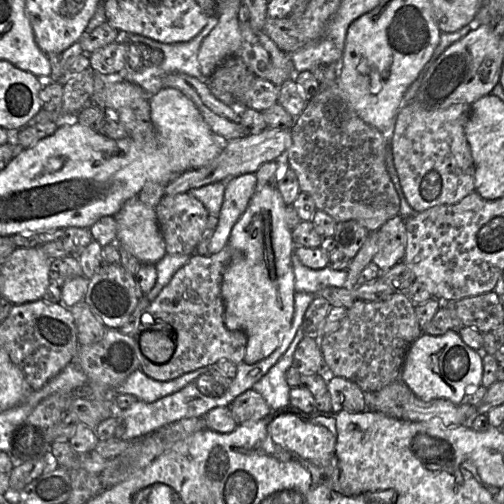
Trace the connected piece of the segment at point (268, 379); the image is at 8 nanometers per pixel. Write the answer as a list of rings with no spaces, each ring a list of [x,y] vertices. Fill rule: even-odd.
[[[301,326],[284,355],[252,387],[264,398],[271,411],[282,410],[289,406],[290,387],[286,382],[286,372],[292,366],[294,352],[305,334]]]

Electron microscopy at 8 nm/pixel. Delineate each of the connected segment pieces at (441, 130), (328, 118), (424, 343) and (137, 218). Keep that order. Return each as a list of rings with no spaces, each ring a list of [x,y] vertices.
[[[409,103],[399,110],[391,140],[393,162],[404,196],[415,213],[438,205],[455,204],[475,190],[475,164],[465,134],[470,113],[471,105],[467,103],[456,103],[435,111]]]
[[[338,81],[330,87],[320,88],[320,90],[306,102],[303,112],[295,118],[294,124],[291,128],[291,135],[292,143],[286,152],[287,165],[296,173],[300,190],[302,192],[307,192],[312,196],[318,210],[324,211],[330,215],[337,223],[356,220],[370,232],[377,231],[387,220],[399,214],[400,199],[386,168],[385,141],[383,134],[375,127],[364,122],[356,114],[347,96],[339,87]]]
[[[458,331],[443,335],[422,333],[408,348],[400,379],[421,400],[447,399],[461,404],[469,393],[482,385],[483,354],[466,345]]]
[[[133,197],[126,201],[117,215],[116,244],[123,246],[142,264],[156,264],[167,253],[155,208]]]

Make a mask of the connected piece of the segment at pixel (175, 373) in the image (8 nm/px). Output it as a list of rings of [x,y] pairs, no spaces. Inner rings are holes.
[[[228,245],[212,255],[193,254],[151,302],[146,313],[152,317],[152,323],[146,324],[141,320],[133,336],[140,369],[148,377],[166,382],[199,368],[215,365],[219,360],[228,360],[235,365],[243,361],[247,336],[243,331],[228,329],[224,323],[221,284],[231,259],[232,251]],[[151,330],[163,331],[174,341],[174,352],[163,364],[151,362],[140,349],[141,334]]]

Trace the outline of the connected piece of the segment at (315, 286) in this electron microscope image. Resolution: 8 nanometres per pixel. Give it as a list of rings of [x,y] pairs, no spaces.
[[[294,252],[291,261],[296,292],[318,295],[326,287],[344,287],[347,269],[334,270],[329,265],[322,269],[310,269],[301,263]]]

